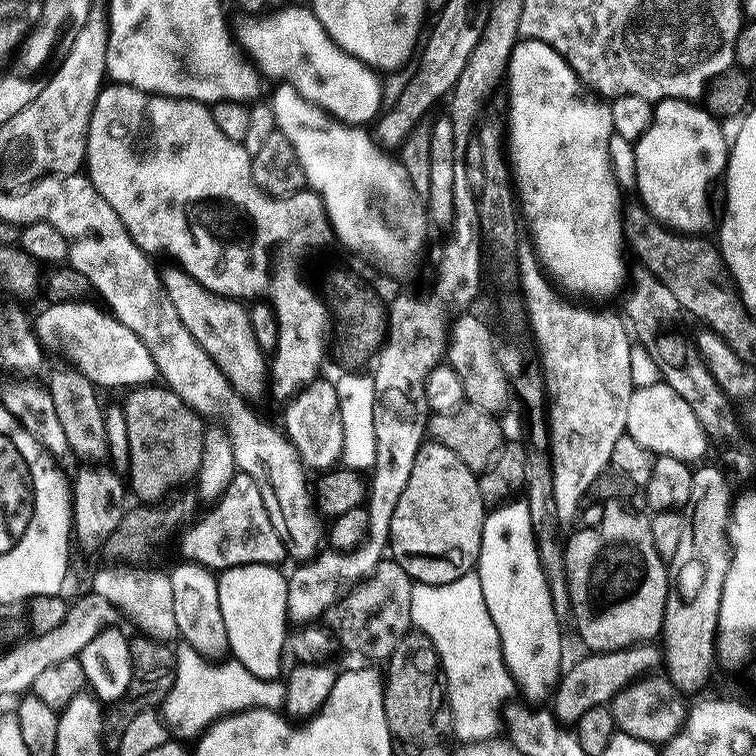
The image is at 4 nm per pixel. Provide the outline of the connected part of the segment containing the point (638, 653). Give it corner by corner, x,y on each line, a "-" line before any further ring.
645,642
632,644
628,648
619,648
613,652
584,654
584,657
578,660
571,665
573,668
569,672
567,669
559,677
554,688
554,697
556,696
554,715
565,726
575,726
578,718
586,714
586,710
611,705
612,699
624,688
629,688
641,678
652,674
656,667
659,669
662,664
662,652
655,643

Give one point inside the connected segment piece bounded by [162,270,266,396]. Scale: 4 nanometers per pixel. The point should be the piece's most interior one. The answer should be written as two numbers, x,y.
217,323

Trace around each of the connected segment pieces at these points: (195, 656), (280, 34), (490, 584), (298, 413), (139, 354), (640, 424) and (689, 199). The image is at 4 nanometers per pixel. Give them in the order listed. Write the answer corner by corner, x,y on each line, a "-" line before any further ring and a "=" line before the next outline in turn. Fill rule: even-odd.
186,643
175,647
176,666
174,686
162,701
160,716
168,732
177,739
190,740
199,737
205,728
227,715
252,708
279,711
284,705
285,688
279,681
261,680
248,672
235,660
226,660
222,666
222,680
213,672
205,657
-
179,646
179,647
178,647
=
285,6
249,20
252,21
244,28
242,42
250,48
248,52
255,67
265,77
273,76
273,81
292,84
313,108
345,126
368,126
381,115
381,77
358,58
340,49
311,7
=
501,502
485,515
482,526
482,546
480,557
476,559
474,569
482,582
482,598
486,598
486,610
490,610
490,618
498,630
498,638
502,646
502,654
517,689
525,692
527,699
540,702
544,695
553,691
562,672
560,658
560,637
562,629
558,623
556,611
552,606
552,594
548,587
548,579
540,563
538,532
532,529
532,512
529,505
=
317,378
298,392
288,403
284,414
283,431
298,460
305,469
335,469
342,460
342,414
336,385
330,379
=
49,303
44,312
45,322
58,335
64,336
65,342
68,343
68,348
76,359
73,360
75,367
80,369
80,373
87,380
91,380
101,389
128,390
133,386
151,385
157,379
158,373
154,366
154,358
150,358
150,350
146,350
141,340
122,321
116,319
111,311
105,310
99,303
88,303
=
665,382
648,384
645,388
637,387
630,398
630,410
626,414
627,435
634,438
641,446
646,446
656,456
669,456
689,462
703,461
704,451
710,444
704,428
699,424
694,411
686,404
681,394
675,392
=
662,100
653,107
652,121
649,122
648,128
634,141
636,154
636,180
634,188
635,191
640,191
640,200
644,203
644,205
642,205
643,211
649,212
658,223
665,224
665,226
671,228
673,232
704,234
704,231
706,231
711,224
713,227
714,216
712,220
712,210
708,206
708,187
711,186
712,180
719,181
721,179
722,173
727,169
730,155
730,140
729,137
728,140
724,137
724,132
720,129
720,124
721,121
713,116
712,113
708,111
707,107
701,106
699,103
689,102
687,100

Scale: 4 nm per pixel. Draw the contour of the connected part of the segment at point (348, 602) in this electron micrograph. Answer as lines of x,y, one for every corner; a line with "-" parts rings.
385,558
380,561
375,572
367,580
360,581
340,600
331,604
326,613
327,631
337,645
356,656
365,656
365,661
387,661
394,646
413,627
410,614
410,594
414,581
404,573
395,560

